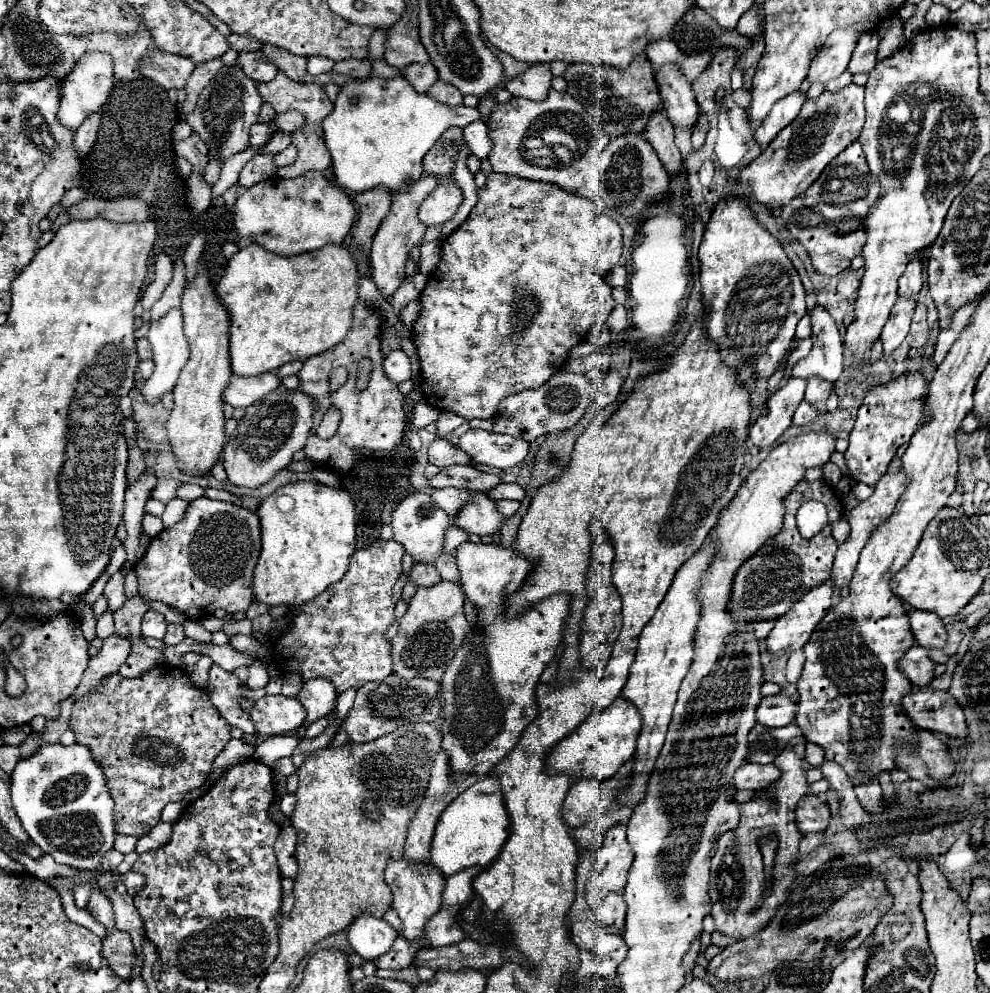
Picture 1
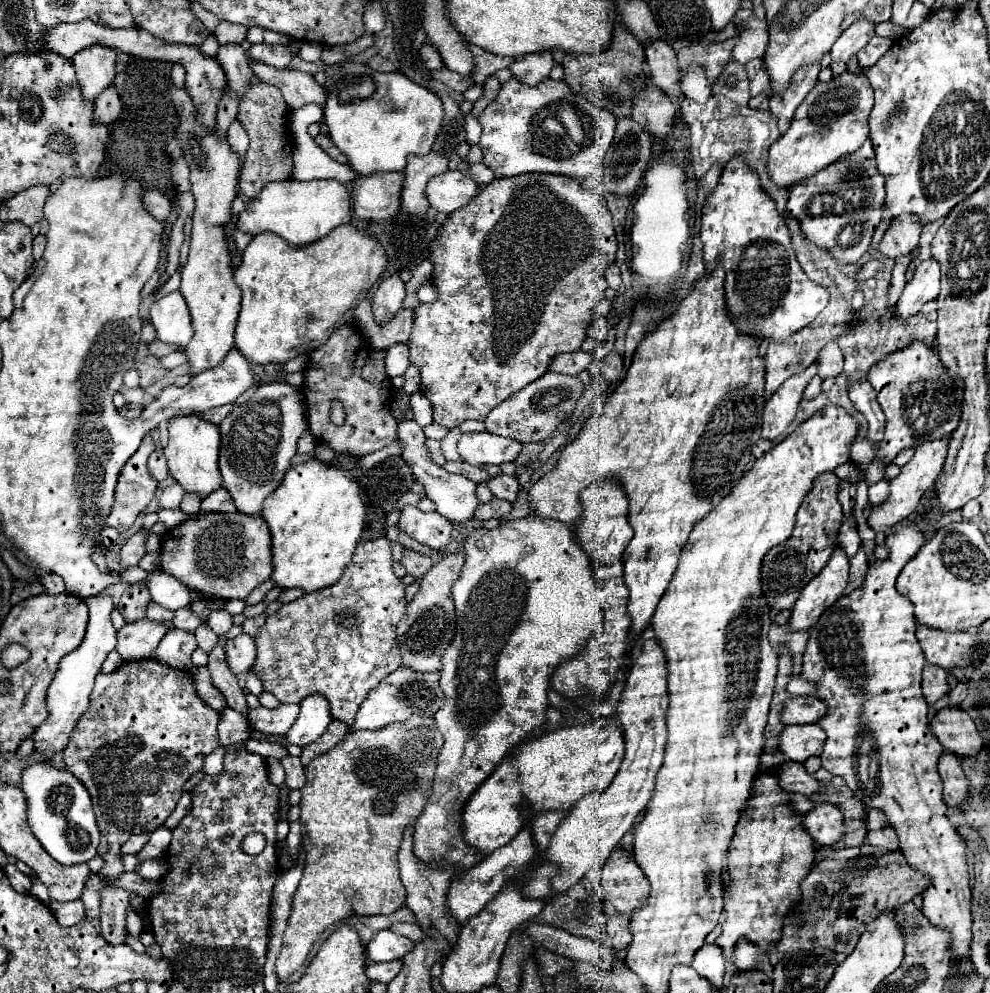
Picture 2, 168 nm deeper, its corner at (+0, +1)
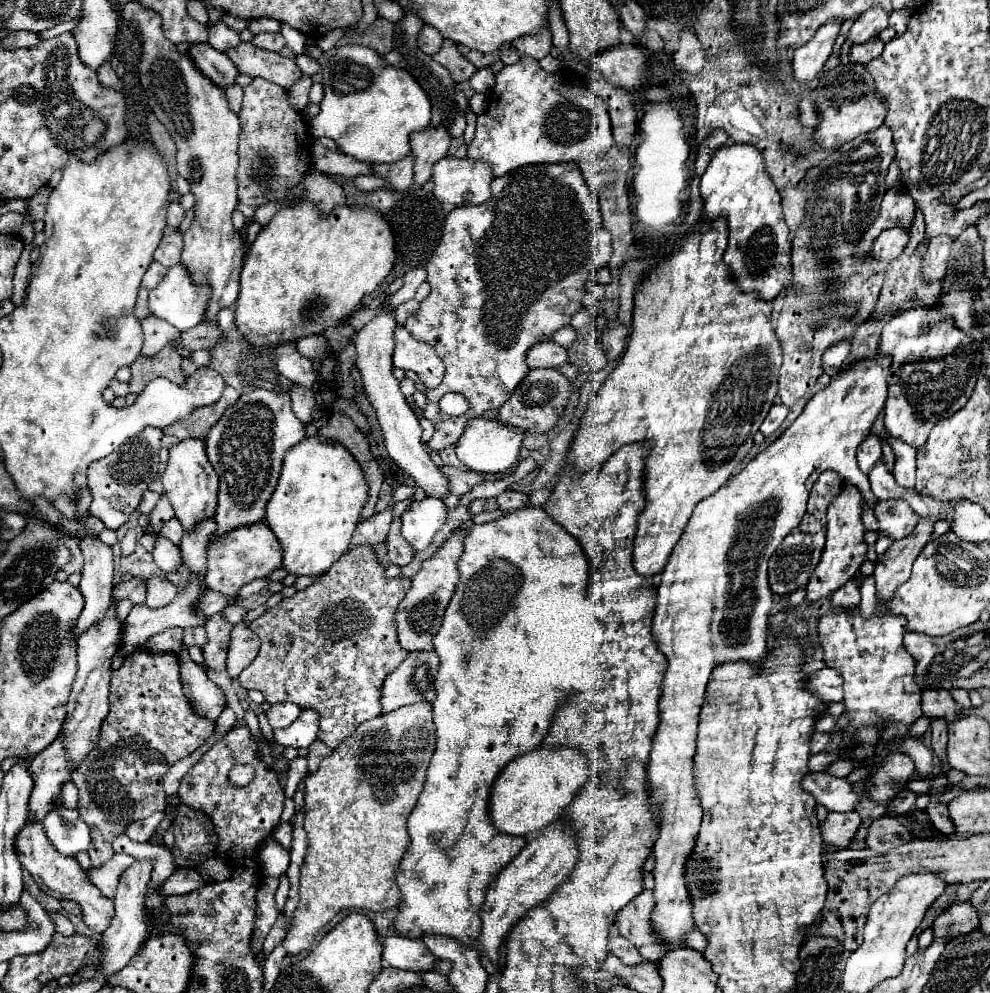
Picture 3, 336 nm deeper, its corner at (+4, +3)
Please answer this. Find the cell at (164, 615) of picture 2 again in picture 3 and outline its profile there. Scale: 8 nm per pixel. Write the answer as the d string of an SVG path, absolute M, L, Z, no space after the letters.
M151 578L147 584L147 606L149 608L165 608L167 604L173 602L173 598L177 596L177 588L163 580L163 578Z

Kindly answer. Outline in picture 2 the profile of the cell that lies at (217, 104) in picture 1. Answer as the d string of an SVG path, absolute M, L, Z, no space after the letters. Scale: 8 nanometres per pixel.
M225 44L217 52L217 60L227 74L227 92L237 92L243 98L253 76L245 50L239 44Z

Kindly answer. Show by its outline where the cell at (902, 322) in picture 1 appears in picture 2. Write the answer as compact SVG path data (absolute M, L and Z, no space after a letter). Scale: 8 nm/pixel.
M935 258L923 260L917 268L915 268L915 276L913 280L905 286L899 304L895 308L895 318L897 320L909 320L911 316L915 316L921 306L929 300L935 300L939 294L939 278L941 278L941 270Z

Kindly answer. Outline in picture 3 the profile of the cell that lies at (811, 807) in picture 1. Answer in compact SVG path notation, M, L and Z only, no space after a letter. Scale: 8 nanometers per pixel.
M829 812L827 818L819 824L821 836L825 844L837 848L849 848L851 838L861 824L861 816L857 812Z

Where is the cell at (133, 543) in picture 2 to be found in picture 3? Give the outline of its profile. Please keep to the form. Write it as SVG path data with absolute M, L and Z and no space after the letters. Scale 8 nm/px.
M161 500L161 502L153 508L153 512L149 514L149 528L151 528L151 532L153 532L153 534L159 532L161 526L163 526L169 518L173 518L173 508L171 508L171 504L169 504L167 500Z

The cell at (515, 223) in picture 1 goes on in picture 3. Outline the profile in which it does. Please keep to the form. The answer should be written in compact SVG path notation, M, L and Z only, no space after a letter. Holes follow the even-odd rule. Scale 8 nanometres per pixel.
M569 162L569 164L537 164L537 166L517 168L517 170L505 174L501 178L495 178L491 182L491 198L485 204L461 206L461 208L455 208L455 210L449 212L449 216L445 218L445 228L443 228L441 244L435 248L435 254L431 256L431 260L425 266L425 270L427 270L427 282L431 284L431 294L421 302L421 306L405 322L405 330L411 336L415 336L417 340L421 340L421 342L429 344L431 348L435 348L437 356L443 360L443 364L447 368L445 378L443 378L443 382L437 388L427 388L415 372L405 372L405 376L415 382L415 388L421 390L427 396L427 400L429 400L427 402L427 408L425 408L425 418L431 420L433 426L435 426L435 434L429 440L429 446L433 450L441 450L441 448L445 448L449 444L455 444L461 438L461 434L465 430L465 424L471 418L481 416L487 410L497 410L515 392L515 388L523 382L523 378L531 370L529 364L525 362L529 348L533 348L533 344L551 340L557 330L569 326L571 316L583 308L583 296L587 294L587 286L591 284L591 278L593 278L595 270L601 268L601 266L605 266L609 262L609 258L611 258L611 234L603 226L603 220L601 220L601 214L599 214L599 206L597 206L595 194L591 192L591 188L587 186L587 182L583 180L579 166L573 164L573 162ZM447 392L459 392L459 394L463 394L467 398L467 402L469 402L469 410L463 412L461 416L447 416L447 414L443 414L441 408L439 408L439 400Z

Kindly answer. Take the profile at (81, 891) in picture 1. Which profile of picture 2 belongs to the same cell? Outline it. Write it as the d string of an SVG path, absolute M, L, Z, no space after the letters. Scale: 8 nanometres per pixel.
M75 900L75 902L51 902L49 908L53 910L57 922L61 926L73 926L77 924L79 920L85 918L85 908L81 904L81 900Z

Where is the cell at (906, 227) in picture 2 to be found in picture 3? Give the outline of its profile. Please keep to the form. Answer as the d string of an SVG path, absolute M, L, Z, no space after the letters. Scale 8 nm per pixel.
M893 186L891 190L885 192L885 198L881 202L881 210L877 220L871 224L871 228L863 234L863 238L857 242L855 248L855 260L863 260L867 256L867 252L871 250L873 240L887 228L893 226L903 226L903 228L911 228L915 220L915 202L909 194L907 188L903 186Z

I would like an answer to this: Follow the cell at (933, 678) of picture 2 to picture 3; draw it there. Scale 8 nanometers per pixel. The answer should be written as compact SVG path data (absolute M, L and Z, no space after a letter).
M927 688L921 694L921 704L923 704L923 714L925 716L955 716L955 702L945 688Z

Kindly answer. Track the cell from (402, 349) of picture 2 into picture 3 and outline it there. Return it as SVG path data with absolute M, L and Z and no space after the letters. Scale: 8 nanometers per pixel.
M397 326L395 330L393 366L417 372L429 388L437 388L437 384L443 380L445 374L445 366L441 358L433 352L433 348L409 336L409 332L403 326Z

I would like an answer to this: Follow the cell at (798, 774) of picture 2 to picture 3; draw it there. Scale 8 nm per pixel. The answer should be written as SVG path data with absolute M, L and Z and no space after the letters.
M811 772L801 780L805 792L813 794L817 804L823 804L827 810L849 812L857 806L859 796L853 792L851 784L845 778L835 778L825 772Z

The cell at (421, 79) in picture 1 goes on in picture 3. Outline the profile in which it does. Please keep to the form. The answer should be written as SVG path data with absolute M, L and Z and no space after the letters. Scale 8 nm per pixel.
M429 24L423 26L423 30L419 32L419 38L417 38L417 40L419 40L419 48L421 48L425 54L429 54L429 56L437 54L439 48L441 48L441 44L443 44L441 32L437 32L437 28L433 28L433 26L429 26Z

